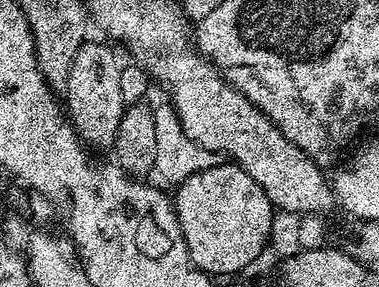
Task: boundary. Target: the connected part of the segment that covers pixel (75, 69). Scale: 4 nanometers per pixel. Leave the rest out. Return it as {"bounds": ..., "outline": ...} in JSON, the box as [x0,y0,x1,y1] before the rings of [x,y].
{"bounds":[63,41,127,148],"outline":[[[93,41],[84,43],[79,53],[75,53],[75,61],[71,61],[71,77],[67,77],[63,92],[63,107],[86,148],[114,146],[120,119],[127,108],[119,93],[121,68],[111,48]]]}

